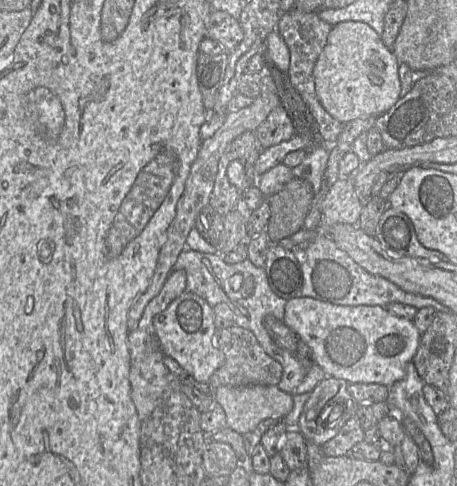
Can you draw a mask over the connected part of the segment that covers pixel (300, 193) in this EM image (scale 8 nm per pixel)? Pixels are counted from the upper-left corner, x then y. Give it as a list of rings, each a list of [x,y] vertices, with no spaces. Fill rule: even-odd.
[[[294,177],[288,183],[286,183],[278,192],[270,196],[268,199],[270,203],[270,219],[266,226],[266,233],[268,234],[269,240],[272,243],[279,243],[283,238],[290,237],[291,235],[300,231],[304,226],[304,221],[308,215],[314,199],[314,192],[312,185],[305,178]]]

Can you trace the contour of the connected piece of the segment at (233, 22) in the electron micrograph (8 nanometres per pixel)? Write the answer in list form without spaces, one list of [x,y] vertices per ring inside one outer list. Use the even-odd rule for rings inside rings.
[[[211,10],[206,21],[206,37],[218,41],[232,53],[243,39],[239,20],[221,10]]]

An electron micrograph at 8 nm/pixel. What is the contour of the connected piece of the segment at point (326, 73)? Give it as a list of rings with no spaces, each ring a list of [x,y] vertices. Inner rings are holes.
[[[341,22],[332,27],[315,64],[316,94],[325,110],[342,123],[382,115],[401,98],[399,65],[396,55],[370,25]]]

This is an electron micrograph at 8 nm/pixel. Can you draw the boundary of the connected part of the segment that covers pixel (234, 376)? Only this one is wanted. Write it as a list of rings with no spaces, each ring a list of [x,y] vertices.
[[[233,325],[219,330],[216,338],[216,346],[222,350],[225,361],[209,380],[209,384],[213,389],[220,386],[277,386],[280,382],[283,374],[282,365],[265,352],[254,333],[249,329]]]

